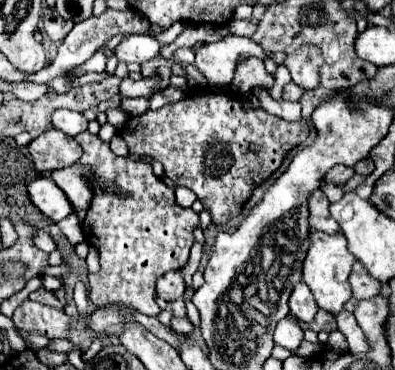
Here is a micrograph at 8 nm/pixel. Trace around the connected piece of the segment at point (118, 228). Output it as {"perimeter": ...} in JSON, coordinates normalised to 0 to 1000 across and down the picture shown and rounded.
{"perimeter":[[[210,357],[190,378],[210,395],[200,438],[241,454],[241,530],[210,595],[210,632],[256,692],[256,730],[225,741],[225,811],[241,827],[327,816],[352,843],[397,854],[408,832],[392,816],[392,757],[473,714],[504,584],[484,562],[458,562],[443,546],[438,508],[418,503],[377,443],[291,422],[276,389],[230,357]]]}

